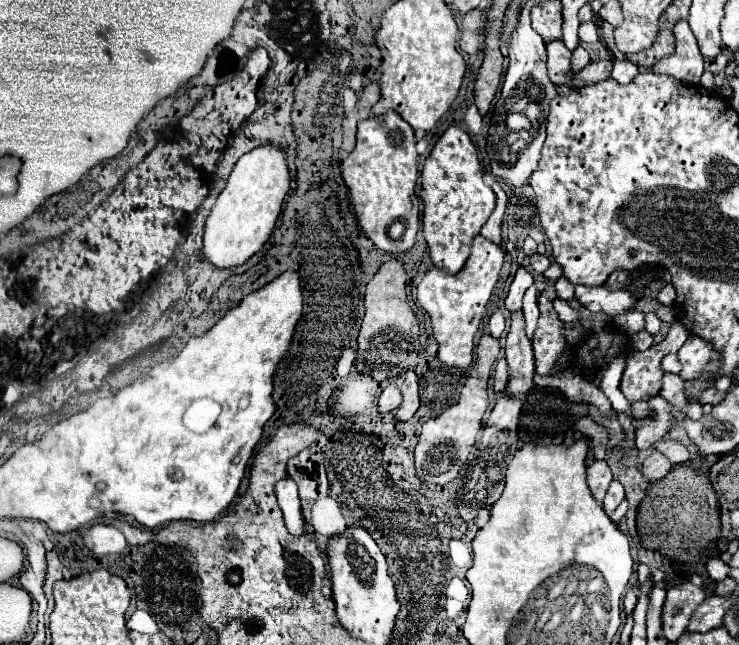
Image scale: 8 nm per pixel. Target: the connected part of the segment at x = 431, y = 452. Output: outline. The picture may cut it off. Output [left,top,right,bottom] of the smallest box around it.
[414,336,500,484]

